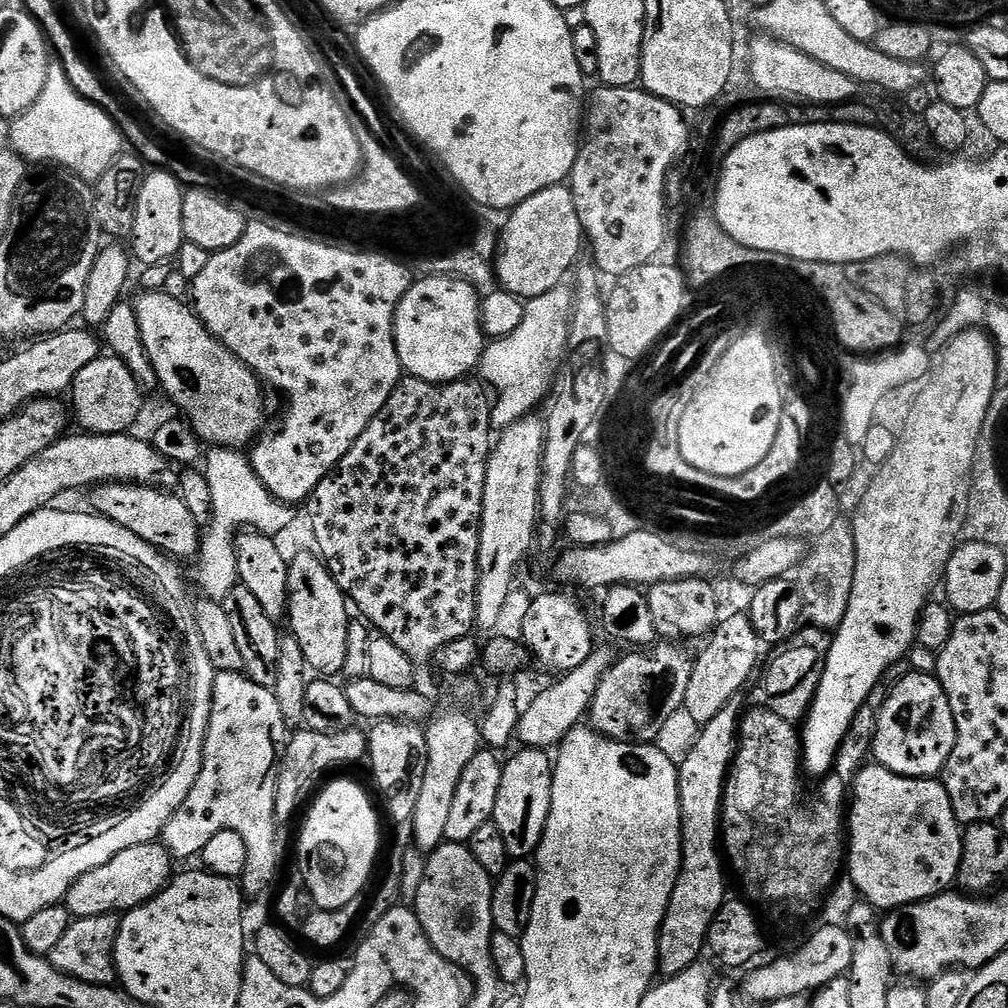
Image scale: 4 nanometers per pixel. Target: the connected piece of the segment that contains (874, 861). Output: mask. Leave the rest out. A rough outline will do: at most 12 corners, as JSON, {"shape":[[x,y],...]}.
{"shape":[[865,763],[850,784],[846,872],[891,910],[960,874],[939,779]]}

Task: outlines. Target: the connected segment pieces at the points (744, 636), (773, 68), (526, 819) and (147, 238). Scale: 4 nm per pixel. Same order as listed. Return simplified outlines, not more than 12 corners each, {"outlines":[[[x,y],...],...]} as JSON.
{"outlines":[[[725,615],[695,657],[683,709],[698,726],[735,699],[762,644]],[[760,34],[748,48],[753,82],[777,97],[827,106],[856,81]],[[553,757],[503,761],[491,819],[512,860],[535,857],[550,818]],[[167,170],[145,175],[131,255],[175,261],[185,185]]]}

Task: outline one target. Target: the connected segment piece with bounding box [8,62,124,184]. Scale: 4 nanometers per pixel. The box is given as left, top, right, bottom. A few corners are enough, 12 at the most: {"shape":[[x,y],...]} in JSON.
{"shape":[[58,62],[15,117],[21,159],[95,184],[123,153],[112,119]]}

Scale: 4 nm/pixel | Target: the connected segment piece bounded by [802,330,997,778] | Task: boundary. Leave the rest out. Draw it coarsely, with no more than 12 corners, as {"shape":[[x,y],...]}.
{"shape":[[997,345],[940,352],[850,516],[802,721],[824,778],[958,547]]}

